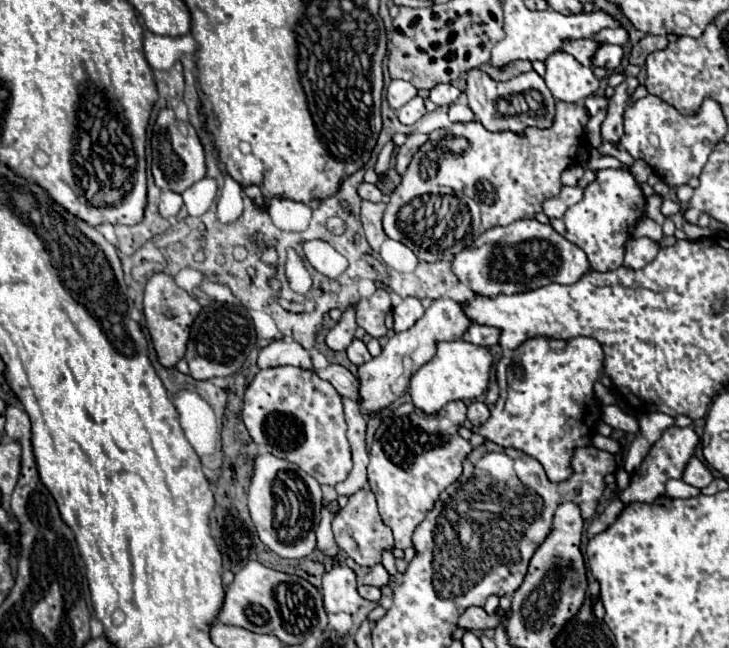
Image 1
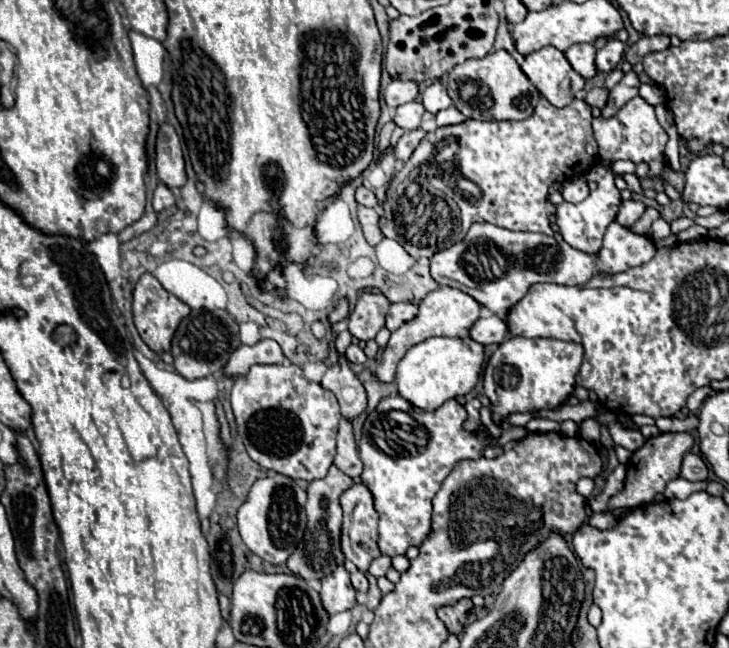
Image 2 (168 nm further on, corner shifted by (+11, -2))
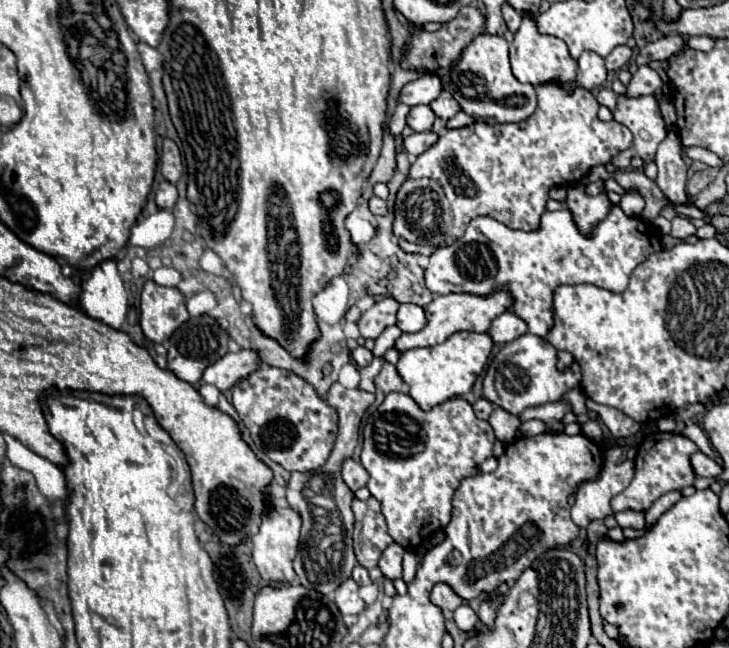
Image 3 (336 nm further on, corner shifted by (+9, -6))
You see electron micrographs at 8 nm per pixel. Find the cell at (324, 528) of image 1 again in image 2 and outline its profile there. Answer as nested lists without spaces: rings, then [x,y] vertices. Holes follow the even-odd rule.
[[[344,565],[336,567],[336,571],[332,571],[332,575],[326,575],[320,583],[322,583],[320,599],[328,615],[348,611],[356,605],[354,601],[356,591],[350,585],[350,573],[344,569]]]

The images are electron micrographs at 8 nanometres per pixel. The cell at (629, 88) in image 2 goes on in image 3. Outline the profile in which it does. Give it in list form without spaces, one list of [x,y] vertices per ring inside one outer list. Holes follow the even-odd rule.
[[[642,65],[642,67],[632,75],[632,81],[628,83],[628,91],[626,91],[626,95],[628,95],[628,97],[654,95],[660,87],[662,87],[662,79],[660,79],[660,75],[658,75],[652,67]]]

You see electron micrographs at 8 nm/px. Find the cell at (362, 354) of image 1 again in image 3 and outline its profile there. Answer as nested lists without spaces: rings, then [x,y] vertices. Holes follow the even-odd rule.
[[[362,345],[352,351],[352,357],[354,357],[354,361],[356,361],[360,367],[366,367],[366,365],[372,363],[372,351],[368,351],[368,349],[362,347]]]

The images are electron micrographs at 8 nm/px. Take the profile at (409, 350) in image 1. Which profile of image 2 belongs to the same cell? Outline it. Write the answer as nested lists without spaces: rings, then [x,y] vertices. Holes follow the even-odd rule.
[[[440,287],[432,293],[428,293],[420,303],[418,315],[390,335],[390,341],[388,341],[386,349],[382,349],[382,353],[378,357],[380,363],[376,365],[376,369],[372,373],[376,375],[376,379],[380,383],[392,383],[394,375],[396,375],[396,365],[408,353],[410,347],[414,347],[414,345],[418,345],[418,343],[422,343],[430,337],[438,337],[438,335],[442,335],[442,337],[466,337],[468,329],[472,327],[472,323],[478,317],[480,317],[480,303],[476,303],[470,295],[462,293],[460,289]]]

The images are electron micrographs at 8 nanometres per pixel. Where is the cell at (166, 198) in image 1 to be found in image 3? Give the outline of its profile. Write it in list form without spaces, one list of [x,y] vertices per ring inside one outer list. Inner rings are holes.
[[[168,181],[160,183],[160,187],[156,191],[156,205],[158,207],[174,207],[176,199],[178,199],[176,187],[172,183],[168,183]]]

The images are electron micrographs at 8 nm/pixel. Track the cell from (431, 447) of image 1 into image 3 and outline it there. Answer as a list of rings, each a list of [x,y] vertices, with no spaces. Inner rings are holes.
[[[390,393],[368,419],[362,435],[364,443],[360,461],[370,475],[368,489],[382,503],[390,537],[406,549],[422,545],[430,533],[434,535],[448,525],[452,513],[452,495],[458,489],[460,479],[476,473],[476,467],[492,455],[492,443],[496,441],[490,423],[478,419],[466,399],[454,397],[438,407],[432,407],[430,411],[422,411],[418,403],[404,393]]]

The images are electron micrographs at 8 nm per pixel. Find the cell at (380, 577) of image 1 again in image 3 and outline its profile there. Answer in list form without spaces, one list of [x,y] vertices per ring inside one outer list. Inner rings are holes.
[[[392,543],[386,547],[380,559],[380,571],[388,579],[398,579],[402,577],[402,555],[406,553],[404,547],[398,547],[398,543]]]

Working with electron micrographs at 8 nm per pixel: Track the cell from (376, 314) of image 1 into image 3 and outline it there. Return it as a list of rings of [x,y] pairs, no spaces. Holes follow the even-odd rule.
[[[392,297],[378,299],[358,321],[360,335],[364,339],[376,339],[386,327],[396,323],[396,313],[398,313],[398,301]]]

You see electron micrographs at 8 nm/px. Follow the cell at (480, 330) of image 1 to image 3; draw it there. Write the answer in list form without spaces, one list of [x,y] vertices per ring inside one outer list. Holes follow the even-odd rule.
[[[510,311],[496,317],[488,329],[494,343],[510,343],[510,341],[518,339],[520,335],[524,335],[526,331],[528,331],[526,321],[514,313],[510,313]]]

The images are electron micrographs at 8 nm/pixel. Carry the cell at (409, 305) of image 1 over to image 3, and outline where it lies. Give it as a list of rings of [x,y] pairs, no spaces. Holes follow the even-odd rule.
[[[412,303],[400,305],[396,325],[398,325],[404,333],[416,333],[416,331],[420,331],[420,329],[426,325],[426,313],[424,313],[422,307],[412,305]]]

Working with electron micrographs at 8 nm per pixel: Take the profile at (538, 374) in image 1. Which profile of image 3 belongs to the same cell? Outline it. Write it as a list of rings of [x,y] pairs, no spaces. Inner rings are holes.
[[[522,335],[512,343],[506,343],[490,363],[490,369],[484,377],[484,397],[494,405],[506,409],[512,415],[520,415],[526,407],[544,405],[562,399],[566,391],[576,387],[582,379],[578,363],[568,371],[560,373],[556,369],[556,349],[538,335]]]

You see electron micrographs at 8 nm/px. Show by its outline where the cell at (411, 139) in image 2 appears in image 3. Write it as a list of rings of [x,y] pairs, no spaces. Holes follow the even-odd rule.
[[[428,131],[428,133],[412,133],[410,137],[404,139],[404,149],[410,155],[422,155],[428,147],[432,147],[438,141],[438,135]]]

